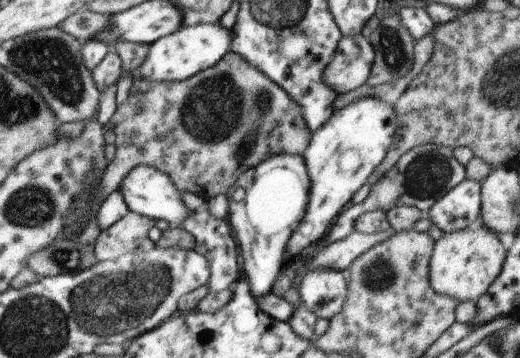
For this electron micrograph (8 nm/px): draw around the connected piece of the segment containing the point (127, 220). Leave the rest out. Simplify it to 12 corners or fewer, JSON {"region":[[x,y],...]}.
{"region":[[130,212],[103,230],[99,261],[151,251],[156,219]]}

